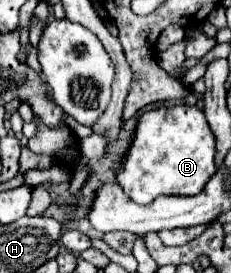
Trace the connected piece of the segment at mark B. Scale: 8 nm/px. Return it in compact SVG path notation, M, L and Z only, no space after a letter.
M191 105L157 107L137 119L127 153L115 169L117 183L135 203L151 203L159 195L197 195L215 173L215 137L205 113Z

